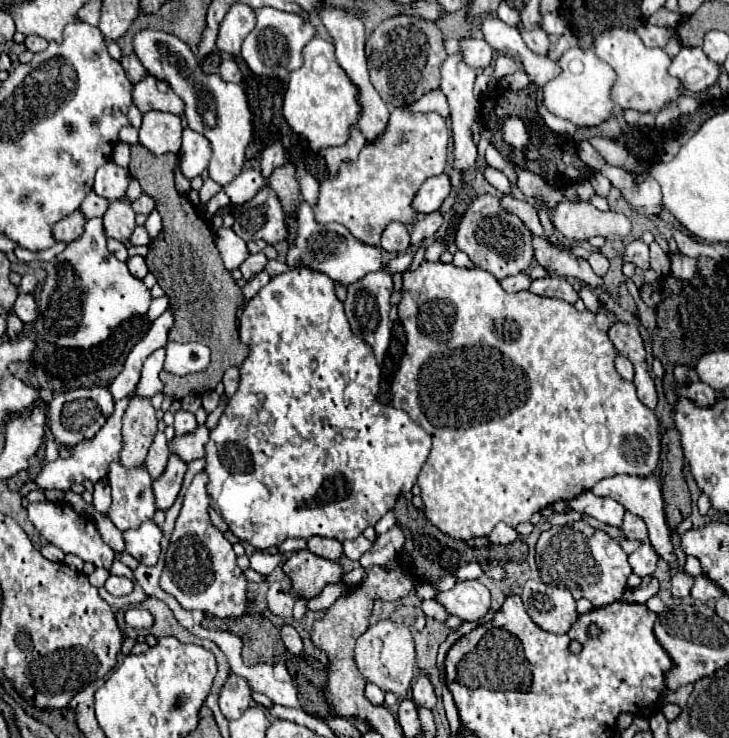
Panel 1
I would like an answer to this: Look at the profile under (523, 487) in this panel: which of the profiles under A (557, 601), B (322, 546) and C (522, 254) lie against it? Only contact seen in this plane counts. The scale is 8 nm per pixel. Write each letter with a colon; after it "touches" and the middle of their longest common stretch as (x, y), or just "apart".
A: apart
B: apart
C: touches (488, 271)

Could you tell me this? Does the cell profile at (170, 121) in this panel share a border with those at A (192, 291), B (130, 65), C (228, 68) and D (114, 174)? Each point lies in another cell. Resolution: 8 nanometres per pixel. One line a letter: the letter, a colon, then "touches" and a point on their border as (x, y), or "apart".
A: touches (156, 153)
B: apart
C: apart
D: apart

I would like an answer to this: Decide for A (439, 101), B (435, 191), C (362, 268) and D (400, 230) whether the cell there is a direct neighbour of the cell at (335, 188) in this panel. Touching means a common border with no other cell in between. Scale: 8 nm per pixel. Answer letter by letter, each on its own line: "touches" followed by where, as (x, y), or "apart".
A: touches (427, 111)
B: touches (417, 192)
C: touches (345, 227)
D: touches (387, 225)

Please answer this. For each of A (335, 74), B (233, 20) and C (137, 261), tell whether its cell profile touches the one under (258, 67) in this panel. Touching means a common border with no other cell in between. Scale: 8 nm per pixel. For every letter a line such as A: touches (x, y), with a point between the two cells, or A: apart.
A: touches (301, 56)
B: touches (248, 33)
C: apart

